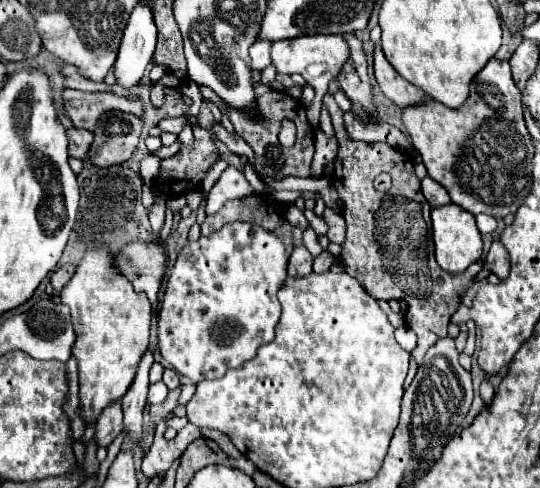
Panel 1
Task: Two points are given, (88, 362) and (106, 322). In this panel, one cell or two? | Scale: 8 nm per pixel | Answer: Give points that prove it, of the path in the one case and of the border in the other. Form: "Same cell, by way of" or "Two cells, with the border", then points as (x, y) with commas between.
Same cell, by way of (98, 347)

